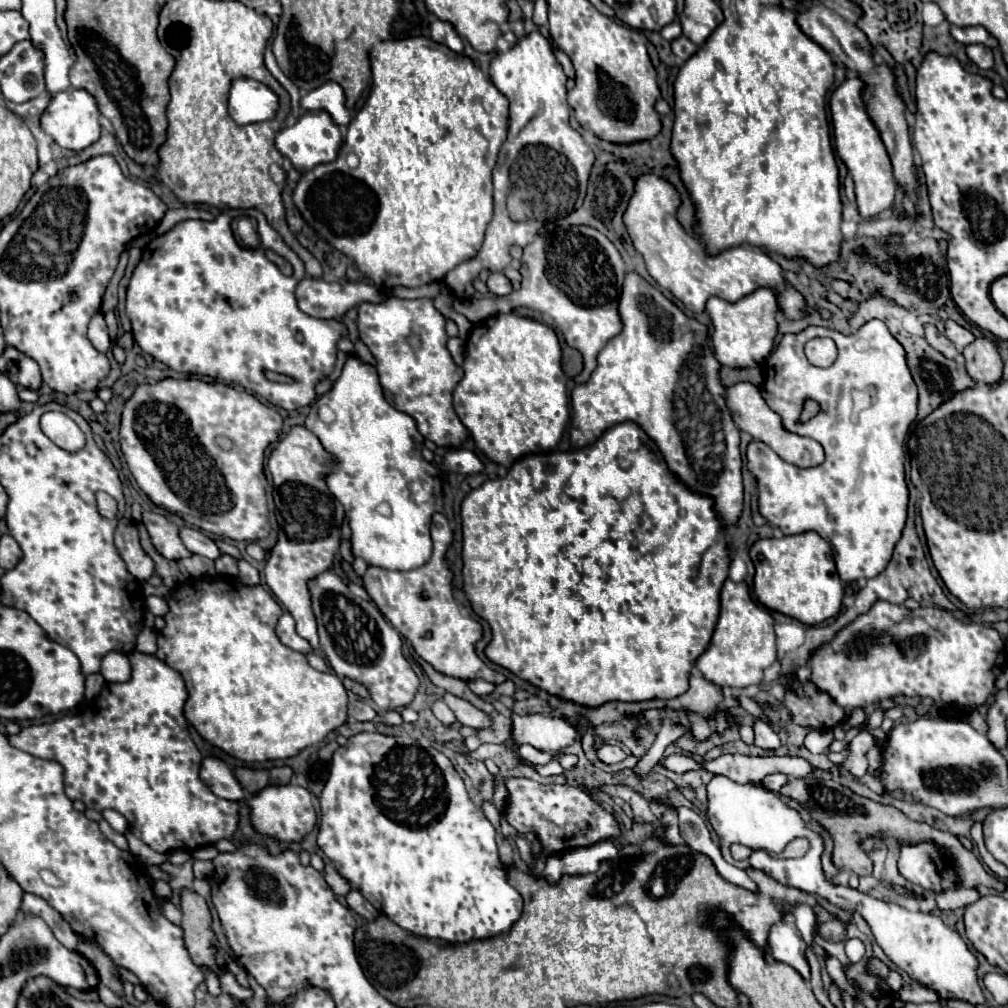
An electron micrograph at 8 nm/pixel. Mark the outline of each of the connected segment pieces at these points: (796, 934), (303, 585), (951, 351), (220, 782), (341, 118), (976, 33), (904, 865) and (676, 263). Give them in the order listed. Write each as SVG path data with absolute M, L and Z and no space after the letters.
M784 920L776 922L770 928L768 948L770 948L770 954L774 960L792 966L804 980L810 978L810 968L808 968L808 962L804 956L806 942L802 940L802 934L794 924L784 922Z
M294 426L278 442L268 460L274 482L274 504L282 526L278 532L278 542L268 554L268 564L264 570L266 584L294 616L296 632L314 648L318 648L318 632L308 582L334 568L334 556L340 550L340 528L346 516L344 506L326 486L326 476L332 474L334 466L334 456L304 426Z
M926 324L926 340L928 340L928 344L930 344L932 348L936 348L938 352L942 352L944 356L956 358L958 352L956 352L954 344L952 344L944 334L940 334L934 324Z
M204 758L200 766L200 778L220 798L226 800L244 798L244 788L238 784L226 762L220 758Z
M328 82L328 84L322 84L320 88L312 90L310 94L306 94L300 100L300 106L306 112L320 112L320 110L328 112L330 118L338 126L348 126L348 122L350 122L350 114L344 106L344 92L336 82Z
M952 26L952 36L962 44L984 44L988 48L998 48L998 40L992 34L988 34L988 30L982 26L970 26L970 28Z
M924 840L902 846L898 858L898 870L912 884L918 884L924 890L938 894L958 886L958 878L954 874L942 874L938 868L938 864L948 860L950 858L942 856L942 852L932 842Z
M640 174L634 178L634 194L624 212L624 224L634 248L644 256L650 276L662 288L668 288L688 310L702 312L710 296L736 302L756 288L770 286L776 290L780 310L786 318L796 320L804 316L804 298L784 284L780 266L768 254L752 246L732 246L720 254L710 254L706 246L698 238L690 236L680 224L676 216L680 204L680 192L672 182L656 174Z

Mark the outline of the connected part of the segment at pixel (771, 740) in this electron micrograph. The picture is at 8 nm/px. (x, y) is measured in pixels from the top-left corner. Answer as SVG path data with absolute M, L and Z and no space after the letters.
M756 720L754 724L754 732L756 732L756 746L764 748L764 750L776 750L780 746L780 736L762 720Z

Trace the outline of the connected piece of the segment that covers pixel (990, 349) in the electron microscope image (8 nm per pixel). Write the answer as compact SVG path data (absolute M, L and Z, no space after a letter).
M976 338L964 348L966 370L976 382L998 382L1002 378L1002 356L996 344L988 338Z

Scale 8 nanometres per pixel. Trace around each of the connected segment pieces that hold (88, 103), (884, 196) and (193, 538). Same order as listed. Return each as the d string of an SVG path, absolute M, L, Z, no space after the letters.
M72 90L72 92L58 92L52 96L48 108L40 118L40 126L56 144L60 144L66 150L78 152L88 148L100 138L98 118L100 118L100 112L98 112L96 100L84 90Z
M860 76L846 78L832 94L830 98L830 114L832 114L832 126L834 126L834 142L836 142L836 152L846 164L848 172L854 178L856 184L856 202L858 202L858 212L864 218L874 218L876 214L884 212L886 208L892 206L898 182L894 178L892 162L886 152L886 146L880 138L880 132L872 118L868 116L862 92L866 90L866 82Z
M182 526L182 528L180 528L180 538L182 538L184 546L186 546L192 554L206 556L206 558L212 558L212 560L216 560L216 558L220 556L220 550L216 548L214 540L212 540L210 536L206 536L204 532L196 530L196 528Z

